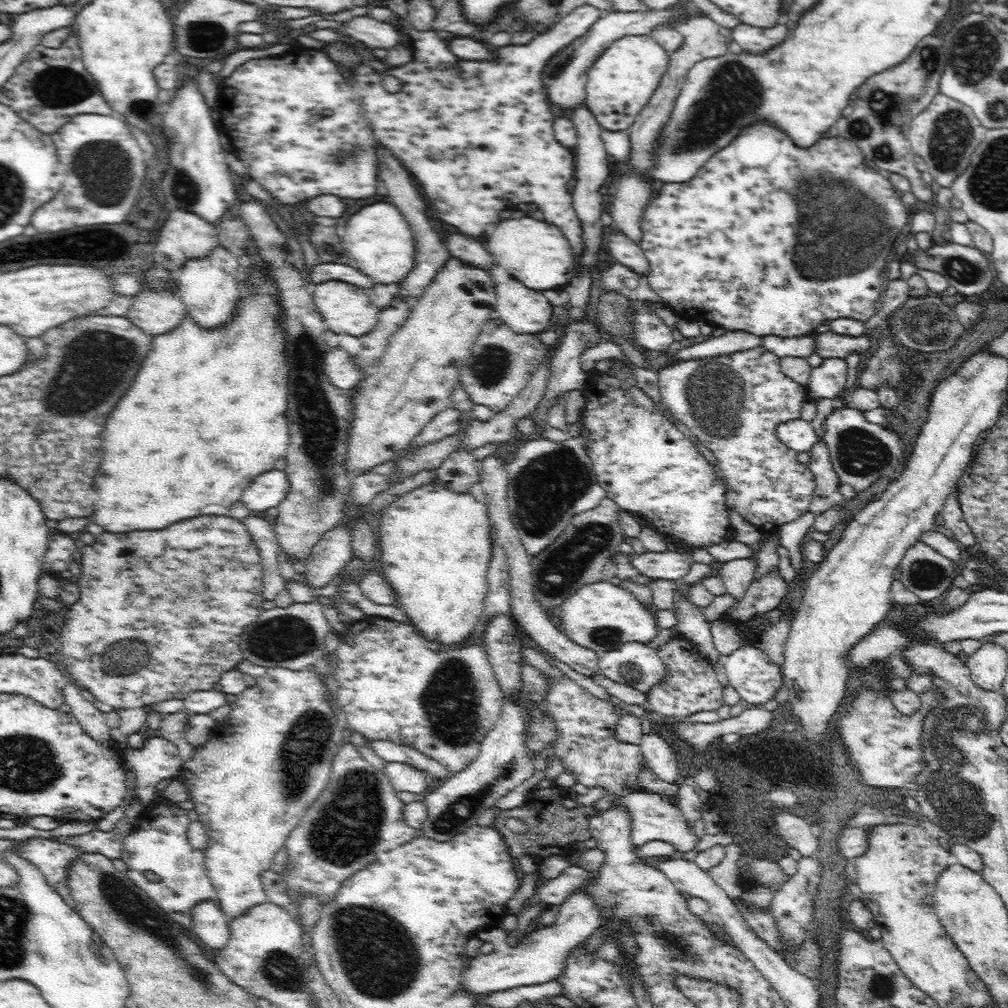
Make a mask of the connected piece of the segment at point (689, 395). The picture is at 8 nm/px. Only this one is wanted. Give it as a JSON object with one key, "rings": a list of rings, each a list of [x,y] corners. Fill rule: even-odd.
{"rings":[[[763,346],[750,348],[730,354],[720,354],[720,356],[710,356],[710,358],[692,358],[692,360],[678,360],[671,365],[661,368],[658,372],[660,380],[656,380],[656,396],[660,396],[660,408],[664,408],[664,412],[668,412],[668,416],[672,420],[676,420],[676,424],[680,424],[680,428],[684,428],[684,436],[688,436],[696,448],[700,452],[704,452],[704,456],[708,456],[708,462],[712,465],[714,474],[723,484],[723,495],[725,498],[725,510],[729,517],[739,521],[745,518],[750,523],[751,528],[757,538],[763,534],[775,534],[784,525],[794,522],[799,516],[808,511],[808,507],[813,500],[815,493],[815,480],[812,471],[808,469],[808,463],[804,464],[804,460],[800,460],[799,452],[788,448],[778,436],[776,436],[776,427],[787,420],[798,419],[800,416],[800,408],[804,402],[813,399],[808,395],[806,386],[799,382],[792,381],[791,378],[785,376],[781,370],[781,358],[773,352],[768,352]]]}

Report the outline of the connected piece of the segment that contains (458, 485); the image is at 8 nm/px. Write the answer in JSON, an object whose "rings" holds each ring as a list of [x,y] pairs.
{"rings":[[[456,451],[434,471],[440,483],[446,485],[446,488],[476,494],[474,488],[481,481],[478,468],[480,464],[472,456],[472,451]]]}

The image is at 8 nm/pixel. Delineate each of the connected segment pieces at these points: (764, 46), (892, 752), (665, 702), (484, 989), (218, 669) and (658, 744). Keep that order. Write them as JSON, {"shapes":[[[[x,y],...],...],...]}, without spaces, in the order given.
{"shapes":[[[[740,23],[739,26],[731,30],[731,35],[740,47],[753,55],[772,52],[773,48],[778,48],[788,36],[788,27],[776,25],[769,29],[754,28],[750,25]]],[[[862,688],[852,704],[842,704],[838,718],[840,740],[846,744],[848,754],[856,764],[856,770],[860,770],[858,774],[864,784],[878,788],[904,788],[906,784],[914,782],[918,772],[926,768],[926,762],[920,758],[923,746],[920,740],[924,736],[926,712],[932,711],[938,700],[939,692],[931,688],[921,696],[921,709],[912,716],[905,716],[896,708],[890,708],[890,700],[886,696],[876,696],[872,690]]],[[[683,635],[669,638],[657,648],[657,653],[665,664],[667,674],[646,693],[649,709],[662,717],[691,717],[707,710],[717,712],[725,704],[723,687],[716,679],[715,669]]],[[[584,888],[578,889],[559,905],[554,924],[527,933],[513,946],[506,941],[504,931],[498,926],[490,925],[488,930],[474,932],[471,937],[476,936],[485,942],[492,942],[495,949],[492,954],[482,954],[469,959],[468,966],[463,970],[461,982],[467,990],[479,995],[557,980],[564,972],[564,964],[567,964],[567,958],[573,948],[588,940],[600,926],[600,913],[596,903],[592,901],[592,897],[588,897]]],[[[198,516],[192,520],[184,520],[172,524],[164,530],[152,532],[134,531],[125,533],[109,533],[95,535],[95,542],[83,546],[80,550],[80,564],[82,576],[78,580],[80,596],[76,604],[69,605],[69,609],[62,611],[66,618],[64,627],[60,632],[59,641],[62,645],[58,661],[60,666],[78,687],[91,692],[95,700],[108,704],[112,710],[131,709],[134,707],[152,706],[168,699],[185,699],[188,693],[201,690],[212,690],[214,684],[220,680],[220,675],[228,670],[235,670],[238,663],[243,660],[240,650],[240,634],[247,624],[258,618],[262,611],[264,566],[260,558],[260,550],[254,544],[246,526],[240,520],[230,516]]],[[[651,732],[645,734],[639,746],[642,748],[646,765],[657,778],[666,783],[676,784],[679,776],[678,760],[666,740]]]]}

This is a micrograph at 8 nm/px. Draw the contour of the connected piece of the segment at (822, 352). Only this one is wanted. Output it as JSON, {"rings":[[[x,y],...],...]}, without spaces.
{"rings":[[[827,331],[818,333],[815,337],[815,352],[822,358],[846,358],[852,352],[863,353],[869,347],[870,341],[867,337],[842,336],[835,332]]]}

